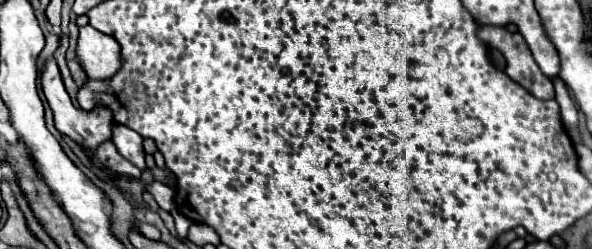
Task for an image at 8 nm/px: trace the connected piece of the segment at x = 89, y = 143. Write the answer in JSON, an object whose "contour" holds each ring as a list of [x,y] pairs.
{"contour":[[[48,60],[44,72],[42,72],[42,90],[44,90],[44,96],[54,112],[54,122],[56,122],[56,128],[66,134],[68,138],[72,138],[78,146],[82,146],[84,150],[92,152],[94,148],[111,139],[112,126],[114,126],[114,118],[112,118],[112,112],[108,112],[106,106],[98,106],[98,108],[92,108],[92,110],[82,110],[82,108],[76,108],[62,84],[62,76],[60,76],[60,70],[56,66],[56,60]]]}

